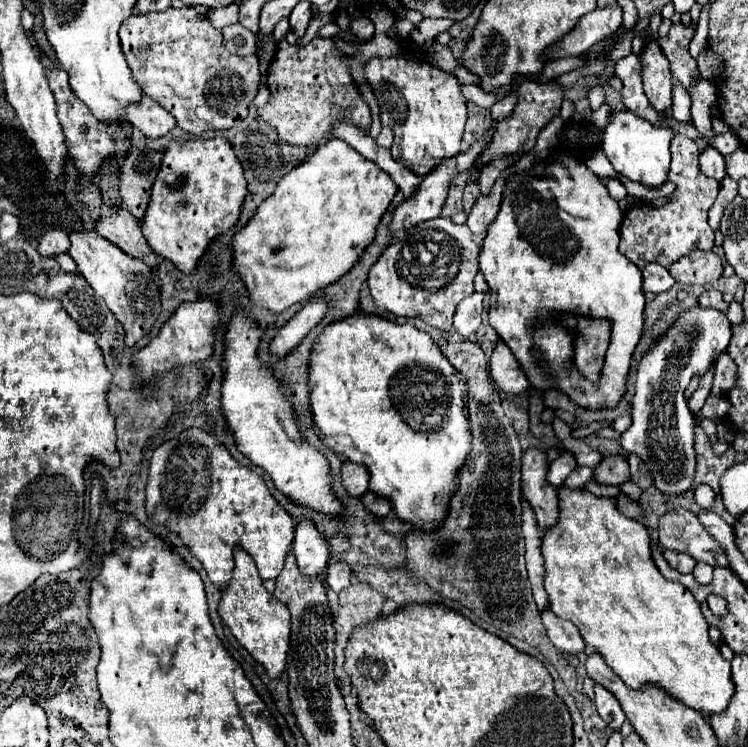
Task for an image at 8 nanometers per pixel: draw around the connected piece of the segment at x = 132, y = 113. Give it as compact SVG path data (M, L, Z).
M143 95L141 105L133 105L133 109L127 109L127 121L149 139L159 139L177 127L175 117L161 109L161 105L157 105L147 95Z

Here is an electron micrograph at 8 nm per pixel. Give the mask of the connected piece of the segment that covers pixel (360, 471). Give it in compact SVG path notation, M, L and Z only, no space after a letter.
M343 463L341 469L343 475L343 487L349 495L353 497L361 497L367 493L369 489L369 471L365 465L357 465L357 463Z

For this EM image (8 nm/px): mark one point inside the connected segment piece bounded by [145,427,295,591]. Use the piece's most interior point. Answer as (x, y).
(196, 489)

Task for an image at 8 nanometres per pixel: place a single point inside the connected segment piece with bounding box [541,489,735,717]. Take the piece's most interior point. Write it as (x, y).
(600, 575)

